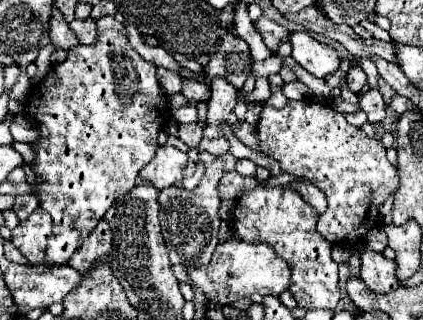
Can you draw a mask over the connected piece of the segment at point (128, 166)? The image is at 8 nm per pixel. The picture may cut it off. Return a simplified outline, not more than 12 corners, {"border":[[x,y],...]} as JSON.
{"border":[[113,16],[33,86],[33,196],[63,266],[169,120]]}

